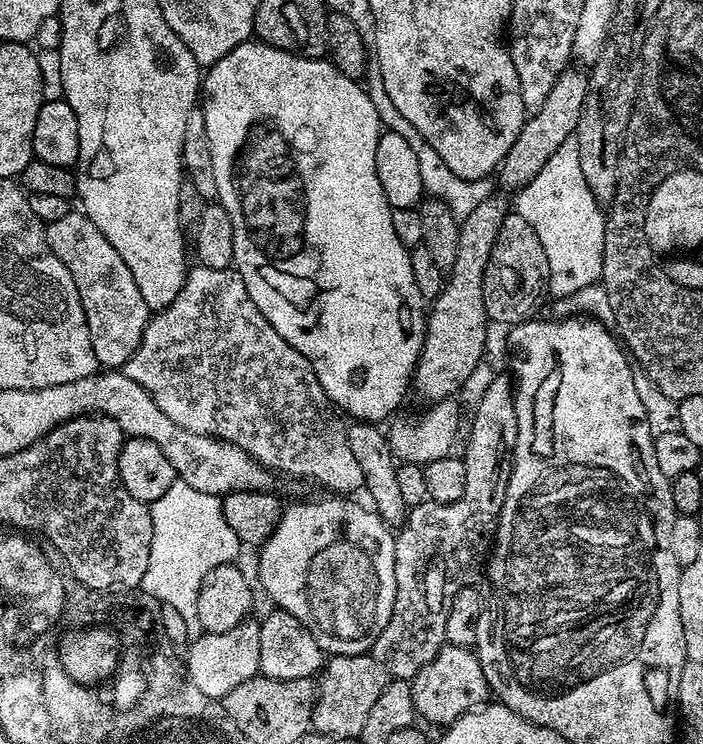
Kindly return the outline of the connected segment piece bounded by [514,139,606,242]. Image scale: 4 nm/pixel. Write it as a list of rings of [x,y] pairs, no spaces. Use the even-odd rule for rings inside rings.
[[[575,139],[562,142],[562,146],[558,146],[554,158],[550,158],[550,162],[546,162],[546,166],[542,170],[538,170],[536,177],[525,188],[519,189],[515,196],[514,210],[519,216],[526,218],[526,222],[530,222],[530,226],[534,226],[534,234],[538,234],[538,242],[542,240],[600,240],[600,223],[606,220],[606,216],[605,213],[600,212],[600,208],[602,208],[601,201],[596,200],[590,190],[590,186],[586,186],[586,178],[582,174],[582,162],[578,162],[578,150],[576,149]]]

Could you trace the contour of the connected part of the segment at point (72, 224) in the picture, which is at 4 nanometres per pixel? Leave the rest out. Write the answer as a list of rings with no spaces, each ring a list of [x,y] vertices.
[[[70,210],[58,218],[58,222],[47,225],[46,231],[50,250],[54,250],[66,270],[70,270],[74,286],[78,286],[97,365],[108,370],[123,369],[134,350],[138,350],[150,319],[150,310],[146,302],[142,302],[142,293],[134,283],[134,274],[130,274],[118,250],[106,242],[102,230],[98,230],[98,226],[94,226],[83,211]]]

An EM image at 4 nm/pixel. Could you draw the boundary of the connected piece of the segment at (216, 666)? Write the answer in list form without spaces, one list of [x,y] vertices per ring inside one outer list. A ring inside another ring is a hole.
[[[249,618],[244,623],[234,626],[225,632],[204,632],[187,645],[188,660],[186,669],[202,694],[209,696],[214,702],[219,701],[234,686],[242,686],[250,677],[257,675],[260,670],[260,626],[255,619]]]

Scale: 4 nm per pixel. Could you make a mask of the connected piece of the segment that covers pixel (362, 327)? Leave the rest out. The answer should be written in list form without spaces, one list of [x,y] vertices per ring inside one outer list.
[[[249,38],[244,43],[234,46],[234,50],[230,50],[230,54],[226,54],[226,58],[218,58],[218,62],[214,62],[203,73],[202,107],[204,109],[204,117],[206,118],[206,138],[210,138],[210,158],[214,158],[214,182],[218,182],[216,200],[226,210],[226,214],[230,214],[230,222],[234,226],[234,258],[232,262],[235,271],[239,272],[242,282],[246,282],[246,294],[250,294],[250,299],[254,302],[254,306],[258,306],[258,310],[262,310],[266,322],[270,322],[270,326],[274,326],[274,330],[278,330],[278,334],[282,334],[282,338],[286,338],[286,342],[290,342],[290,346],[294,346],[294,350],[298,350],[298,354],[302,354],[308,359],[314,374],[318,378],[318,382],[322,382],[322,390],[326,390],[326,394],[332,400],[333,405],[341,413],[347,414],[349,412],[352,415],[351,419],[356,422],[384,422],[380,420],[386,419],[403,402],[408,388],[410,392],[416,363],[424,345],[426,301],[418,290],[418,286],[414,283],[414,270],[410,270],[410,258],[408,257],[409,249],[405,248],[402,242],[398,242],[398,234],[394,234],[394,222],[392,221],[393,205],[389,204],[388,196],[382,194],[380,171],[374,166],[374,154],[380,146],[380,134],[382,131],[380,115],[378,110],[374,110],[374,102],[357,81],[343,76],[327,59],[308,60],[305,56],[295,56],[292,52],[278,50],[269,44],[261,44],[255,38]]]

